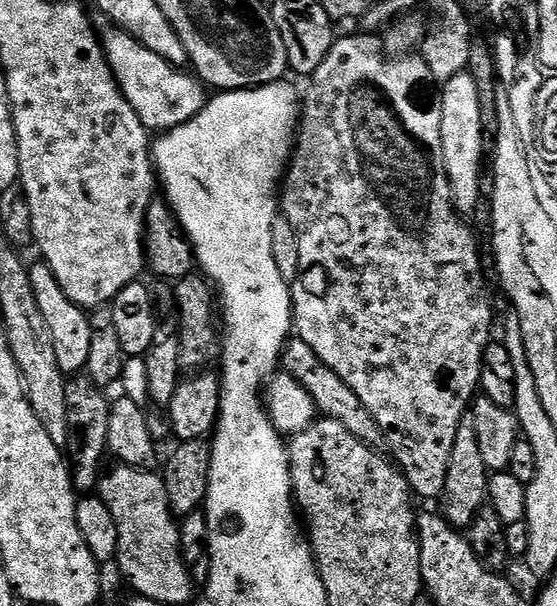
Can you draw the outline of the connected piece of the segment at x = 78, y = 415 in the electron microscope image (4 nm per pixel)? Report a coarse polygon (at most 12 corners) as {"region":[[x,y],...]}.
{"region":[[87,375],[66,380],[67,464],[78,494],[103,476],[110,398]]}

